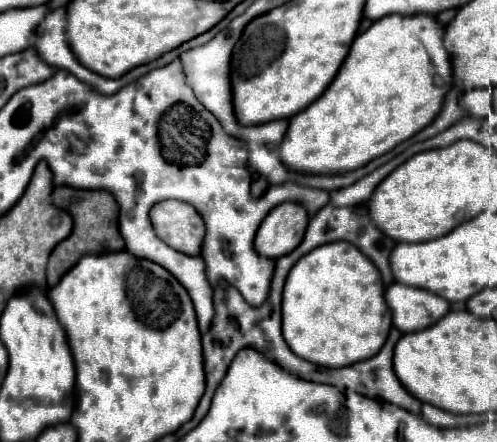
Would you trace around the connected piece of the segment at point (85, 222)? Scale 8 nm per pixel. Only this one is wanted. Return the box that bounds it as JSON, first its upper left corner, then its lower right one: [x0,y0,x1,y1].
[47,188,125,286]

